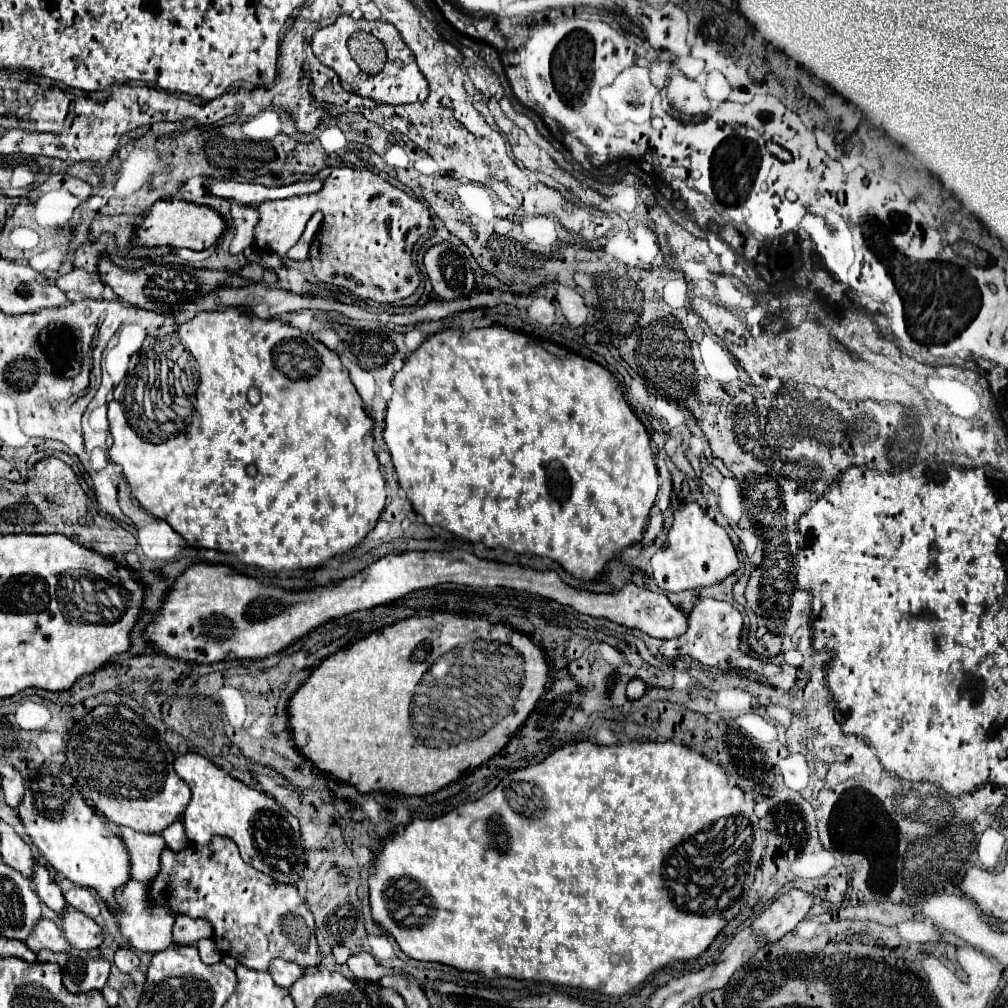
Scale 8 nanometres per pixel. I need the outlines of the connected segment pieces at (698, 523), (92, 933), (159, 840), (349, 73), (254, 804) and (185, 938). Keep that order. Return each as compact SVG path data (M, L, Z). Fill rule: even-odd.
M681 501L681 505L673 511L673 517L667 545L663 545L663 551L657 551L651 557L653 579L663 591L685 591L711 585L725 579L739 567L737 551L727 531L717 525L699 503Z
M67 907L63 911L63 921L59 925L63 937L69 945L77 951L91 951L97 949L103 941L103 929L87 915L79 913L77 909Z
M121 827L121 841L129 853L131 879L139 879L141 883L151 881L159 869L159 855L165 847L163 837Z
M339 15L339 19L323 29L319 29L313 39L311 39L311 47L315 57L327 65L329 69L333 69L343 87L347 91L353 91L357 95L363 97L371 97L379 103L393 103L393 105L403 105L403 103L415 103L415 101L425 101L429 95L427 89L427 81L423 77L423 73L419 71L419 65L415 63L413 51L407 47L407 43L403 41L401 33L385 21L367 21L367 19L353 19L351 15ZM353 31L367 31L373 33L379 41L383 41L385 49L387 49L387 63L383 67L383 71L379 71L377 75L367 75L365 71L359 71L359 65L355 63L355 59L351 59L351 53L347 49L347 39L351 37Z
M187 751L177 755L173 767L191 789L191 801L183 813L183 827L189 841L207 845L215 835L229 837L237 843L241 857L255 869L271 875L279 883L297 885L305 869L305 851L295 815L291 815L277 799L233 779L199 753Z
M185 915L175 917L173 925L173 945L191 945L197 943L199 939L211 937L211 923L207 919L191 919Z

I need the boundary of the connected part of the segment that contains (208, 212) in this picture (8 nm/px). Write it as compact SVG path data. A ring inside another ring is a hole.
M165 199L165 201L157 201L149 209L145 221L137 227L137 243L147 245L147 247L171 245L171 247L185 247L185 249L201 251L201 249L215 245L227 229L229 229L227 221L213 207L197 205L189 201Z

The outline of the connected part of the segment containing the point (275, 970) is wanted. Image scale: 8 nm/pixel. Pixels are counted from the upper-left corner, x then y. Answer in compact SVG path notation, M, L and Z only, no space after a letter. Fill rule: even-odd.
M273 959L271 967L269 967L269 973L279 987L287 989L287 987L291 987L291 983L295 983L295 979L303 977L305 969L299 967L297 963L289 963L289 961L283 961L283 959Z

